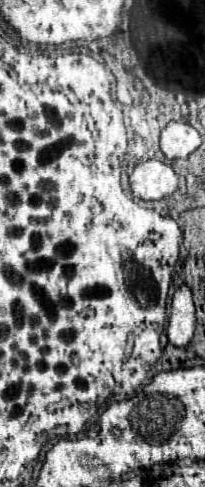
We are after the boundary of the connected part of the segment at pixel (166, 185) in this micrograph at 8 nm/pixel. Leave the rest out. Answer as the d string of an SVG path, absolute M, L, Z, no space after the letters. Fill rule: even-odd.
M158 159L138 163L130 175L134 197L144 201L164 199L178 189L178 175L174 169Z

